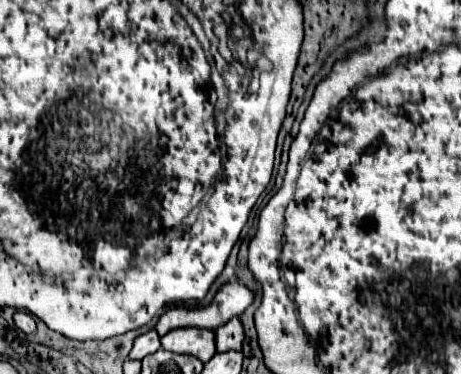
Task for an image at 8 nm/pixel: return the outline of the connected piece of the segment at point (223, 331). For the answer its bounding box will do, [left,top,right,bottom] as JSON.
[215,317,245,353]

